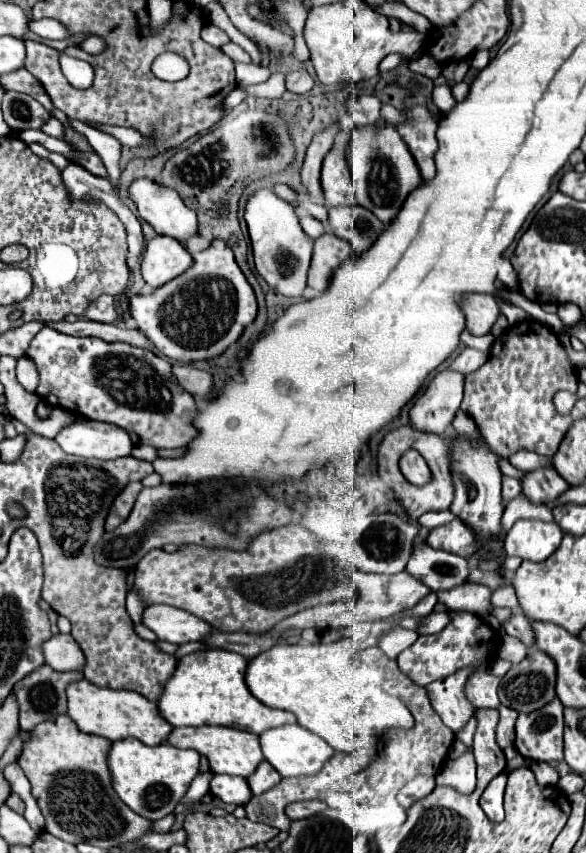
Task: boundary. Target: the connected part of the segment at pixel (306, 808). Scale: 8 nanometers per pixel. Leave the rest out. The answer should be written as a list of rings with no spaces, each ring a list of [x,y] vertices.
[[[303,800],[303,802],[295,802],[295,804],[289,804],[287,806],[287,816],[291,820],[297,820],[297,818],[309,818],[313,814],[319,814],[321,810],[325,810],[327,804],[321,802],[321,800]]]

